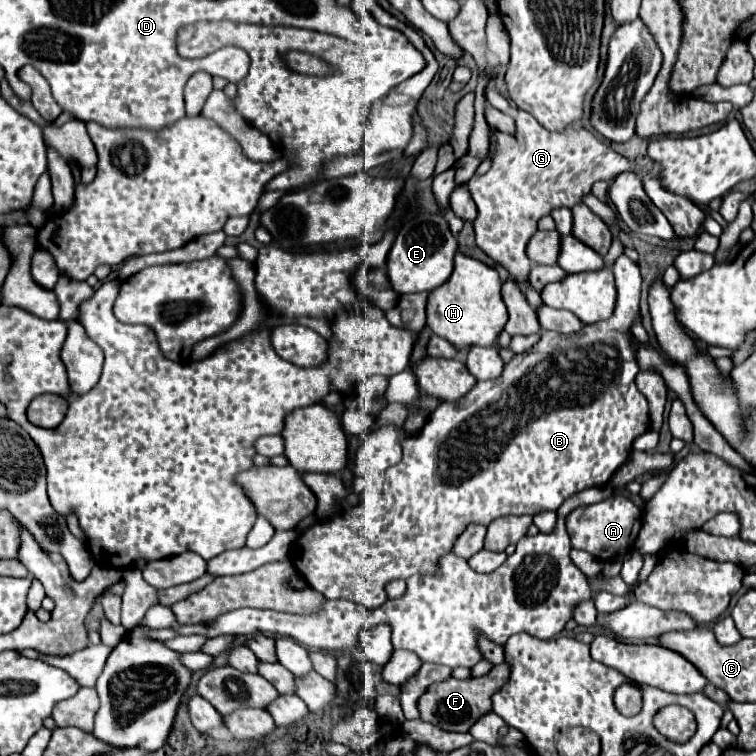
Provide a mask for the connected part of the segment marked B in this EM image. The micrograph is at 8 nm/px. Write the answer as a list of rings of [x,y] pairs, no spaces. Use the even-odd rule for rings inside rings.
[[[619,255],[615,259],[611,271],[615,273],[615,283],[617,283],[617,307],[613,311],[613,317],[609,317],[607,321],[585,325],[579,333],[563,335],[563,333],[545,331],[543,337],[549,337],[549,339],[545,339],[543,343],[539,343],[537,347],[531,347],[529,351],[525,351],[521,355],[515,355],[505,365],[505,371],[501,377],[491,379],[491,381],[479,381],[463,399],[459,399],[455,403],[437,405],[417,435],[401,439],[403,459],[395,467],[387,469],[385,485],[383,485],[383,499],[379,501],[379,505],[369,505],[369,507],[357,505],[343,515],[337,515],[329,521],[319,521],[315,525],[311,525],[307,531],[303,531],[295,539],[289,559],[295,565],[297,573],[307,581],[309,587],[313,587],[319,593],[325,593],[327,599],[349,599],[349,601],[355,601],[367,609],[377,609],[379,605],[383,605],[387,601],[385,585],[389,581],[407,579],[413,573],[433,573],[437,559],[451,551],[453,541],[465,529],[465,525],[471,525],[471,523],[489,525],[493,519],[505,517],[505,515],[537,515],[541,511],[555,511],[561,507],[561,501],[569,499],[573,493],[579,493],[581,489],[601,487],[601,485],[609,483],[613,473],[629,459],[635,437],[639,437],[641,433],[645,433],[649,429],[647,399],[643,397],[643,393],[635,385],[635,375],[639,373],[639,365],[637,365],[637,349],[633,349],[633,345],[637,345],[637,341],[631,333],[631,325],[635,321],[641,321],[641,311],[639,311],[641,275],[639,275],[637,263],[631,261],[627,255]]]

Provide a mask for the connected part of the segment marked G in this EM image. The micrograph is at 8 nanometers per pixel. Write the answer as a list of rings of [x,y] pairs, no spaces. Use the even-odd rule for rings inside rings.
[[[519,111],[515,117],[515,133],[495,133],[495,155],[493,155],[493,167],[483,175],[483,177],[473,177],[469,179],[469,191],[477,203],[479,215],[475,217],[475,235],[477,235],[477,245],[493,257],[497,263],[501,263],[515,279],[519,285],[525,283],[529,269],[533,263],[525,255],[525,247],[529,243],[529,237],[537,233],[537,221],[543,215],[549,215],[551,209],[555,207],[573,207],[575,203],[581,201],[585,193],[591,191],[595,181],[613,181],[615,175],[623,171],[635,171],[639,169],[631,165],[625,157],[615,153],[609,145],[601,143],[589,129],[567,129],[565,133],[553,133],[547,131],[537,123],[535,117],[531,117],[525,111]]]

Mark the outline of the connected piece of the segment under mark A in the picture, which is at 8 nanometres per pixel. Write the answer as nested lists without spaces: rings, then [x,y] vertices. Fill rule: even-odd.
[[[611,495],[601,503],[577,507],[567,517],[567,533],[571,537],[573,549],[583,549],[603,561],[609,561],[615,555],[625,555],[629,549],[633,549],[639,531],[641,531],[641,509],[625,495]]]

